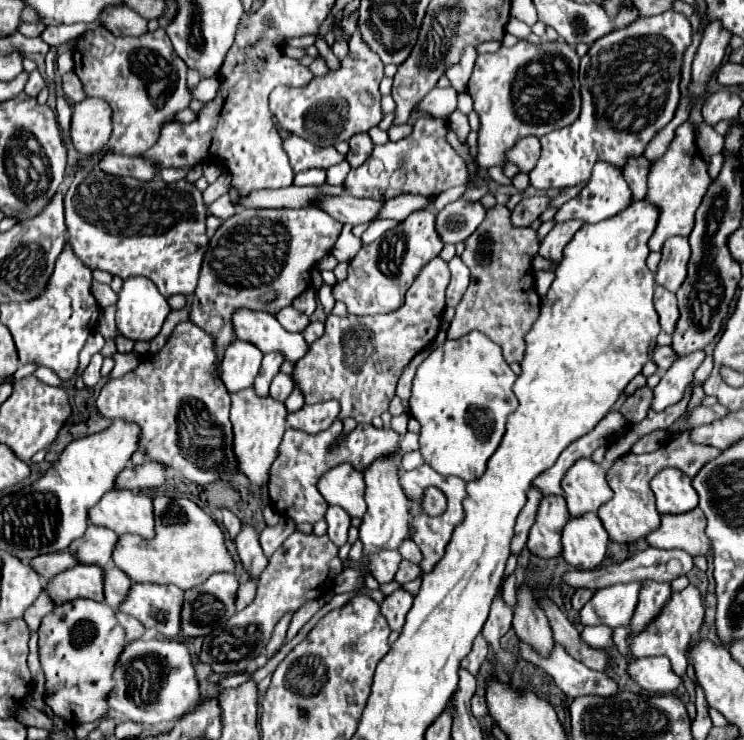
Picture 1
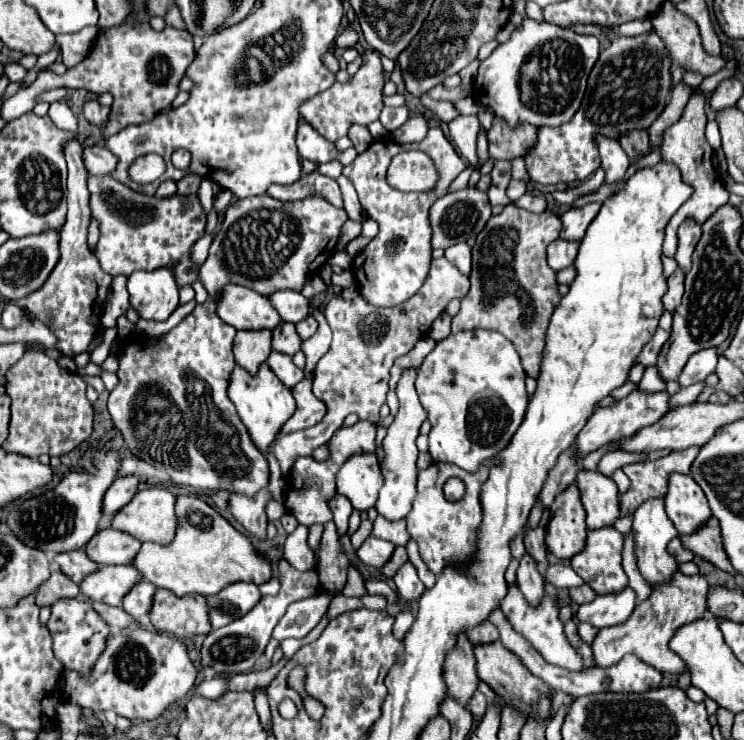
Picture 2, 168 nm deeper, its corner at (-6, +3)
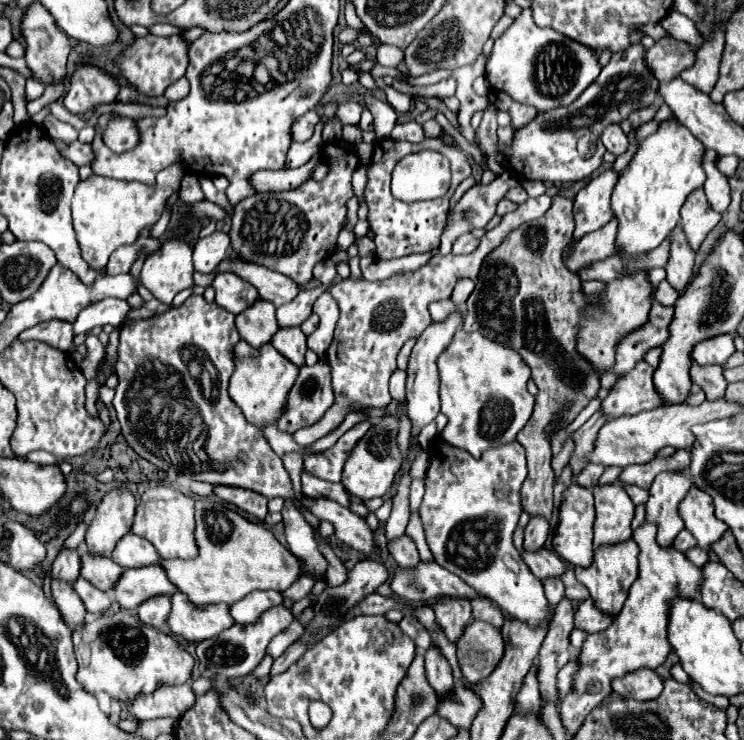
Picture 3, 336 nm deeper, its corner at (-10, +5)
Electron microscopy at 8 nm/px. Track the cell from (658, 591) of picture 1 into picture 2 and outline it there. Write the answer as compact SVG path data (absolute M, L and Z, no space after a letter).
M652 497L648 501L644 501L636 513L634 513L634 525L632 529L636 531L636 557L638 557L638 569L644 575L644 579L648 581L648 585L656 585L656 583L666 583L672 573L678 569L676 559L668 553L668 543L670 539L674 539L678 533L672 525L672 521L668 521L666 511L664 511L664 497Z

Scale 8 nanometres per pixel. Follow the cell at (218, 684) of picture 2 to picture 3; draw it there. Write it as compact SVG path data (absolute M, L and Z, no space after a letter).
M184 683L180 687L160 687L150 695L138 695L136 703L132 703L130 713L136 719L158 719L158 717L172 717L180 719L180 715L186 713L196 701L194 691L190 689L190 683Z

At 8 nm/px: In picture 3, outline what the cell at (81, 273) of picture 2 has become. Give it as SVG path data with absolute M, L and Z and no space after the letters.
M48 115L46 121L42 123L42 127L44 127L44 131L50 139L56 139L56 141L62 141L62 143L72 143L78 137L78 131L72 125L58 121L54 115Z

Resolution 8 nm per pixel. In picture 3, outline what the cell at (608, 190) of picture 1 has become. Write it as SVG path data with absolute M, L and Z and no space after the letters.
M612 125L612 127L606 127L604 133L602 133L602 143L604 147L614 153L614 155L622 155L628 151L628 137L624 135L624 131L620 131L620 125Z

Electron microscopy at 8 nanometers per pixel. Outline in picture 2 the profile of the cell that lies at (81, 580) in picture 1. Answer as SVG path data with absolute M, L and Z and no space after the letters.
M112 565L112 567L100 567L96 573L88 575L80 583L80 587L90 601L120 607L128 589L132 589L132 585L140 581L142 581L140 571L134 569L132 565Z

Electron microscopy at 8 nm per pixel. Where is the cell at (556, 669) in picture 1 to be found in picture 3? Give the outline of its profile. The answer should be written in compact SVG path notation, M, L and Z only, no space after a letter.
M436 437L430 445L430 467L424 479L426 493L420 507L420 519L424 525L428 547L440 567L452 571L470 587L476 587L476 591L496 601L500 607L504 607L504 611L526 623L530 629L540 629L542 625L548 625L552 621L554 609L544 595L542 581L532 575L532 571L512 545L512 533L522 513L518 491L526 479L526 473L524 449L516 441L484 453L482 459L472 459L472 455L468 455L466 451L456 451L448 447L448 443L444 443L440 437Z

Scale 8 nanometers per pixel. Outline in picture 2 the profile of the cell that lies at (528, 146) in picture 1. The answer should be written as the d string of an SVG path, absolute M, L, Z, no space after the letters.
M496 117L492 129L488 131L488 145L490 157L494 159L514 159L524 157L526 149L536 143L536 127L534 125L518 125L510 129L510 125Z

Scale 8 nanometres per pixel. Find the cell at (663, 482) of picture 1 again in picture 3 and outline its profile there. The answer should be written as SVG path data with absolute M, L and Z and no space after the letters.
M694 483L686 493L686 497L682 499L682 503L678 505L678 513L686 529L696 537L698 545L704 549L708 549L728 529L726 523L714 515L712 497L700 491Z

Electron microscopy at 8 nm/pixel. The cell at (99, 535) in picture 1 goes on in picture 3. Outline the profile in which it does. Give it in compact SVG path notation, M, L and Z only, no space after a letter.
M134 533L124 535L116 543L116 547L114 547L110 557L112 557L114 563L118 563L124 569L146 567L146 565L152 565L152 563L158 561L158 553L152 547L152 543L148 543L146 539L134 535Z

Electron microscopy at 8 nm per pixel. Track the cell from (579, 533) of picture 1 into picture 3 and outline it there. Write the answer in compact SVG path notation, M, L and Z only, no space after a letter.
M628 539L624 543L616 543L616 545L602 545L594 551L592 565L574 567L574 573L576 573L576 579L588 587L590 597L596 601L598 609L602 609L610 615L618 615L620 607L624 605L624 601L628 597L630 585L638 577L638 547L632 539Z

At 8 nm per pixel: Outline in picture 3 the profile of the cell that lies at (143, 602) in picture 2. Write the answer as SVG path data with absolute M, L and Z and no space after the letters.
M156 595L152 599L142 601L136 607L136 615L140 617L140 621L146 625L152 625L156 629L164 627L168 611L170 611L170 597L168 595Z

